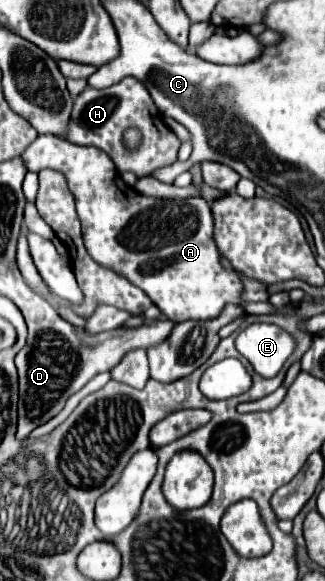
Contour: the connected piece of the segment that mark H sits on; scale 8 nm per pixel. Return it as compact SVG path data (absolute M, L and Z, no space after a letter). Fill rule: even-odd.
M127 76L121 82L103 90L95 90L87 86L75 98L71 120L73 124L69 122L69 134L67 134L69 142L81 146L95 146L107 152L119 172L133 172L137 178L141 178L151 174L155 168L169 166L177 160L177 150L181 146L181 140L165 124L159 108L155 106L143 82L139 82L133 76ZM129 126L139 128L143 134L143 144L139 146L139 150L133 152L125 150L125 146L121 144L121 134Z

